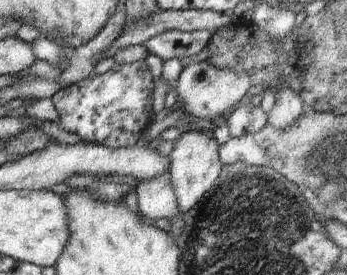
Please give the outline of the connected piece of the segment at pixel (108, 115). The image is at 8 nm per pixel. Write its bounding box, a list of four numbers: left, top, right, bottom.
[51,61,154,149]

